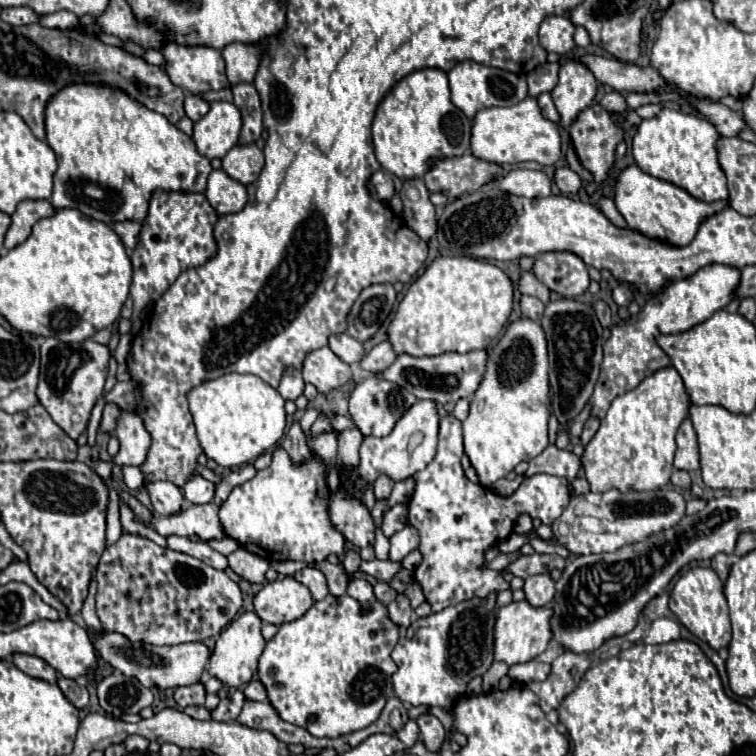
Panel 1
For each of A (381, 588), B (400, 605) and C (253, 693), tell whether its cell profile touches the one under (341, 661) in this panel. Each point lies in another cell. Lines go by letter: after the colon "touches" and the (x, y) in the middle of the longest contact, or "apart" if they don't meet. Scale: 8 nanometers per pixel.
A: touches (380, 601)
B: touches (392, 620)
C: touches (263, 685)

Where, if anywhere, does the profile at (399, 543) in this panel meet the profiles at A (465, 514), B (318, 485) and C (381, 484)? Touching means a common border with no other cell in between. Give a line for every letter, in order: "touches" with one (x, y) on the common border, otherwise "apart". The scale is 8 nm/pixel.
A: touches (418, 533)
B: apart
C: apart

